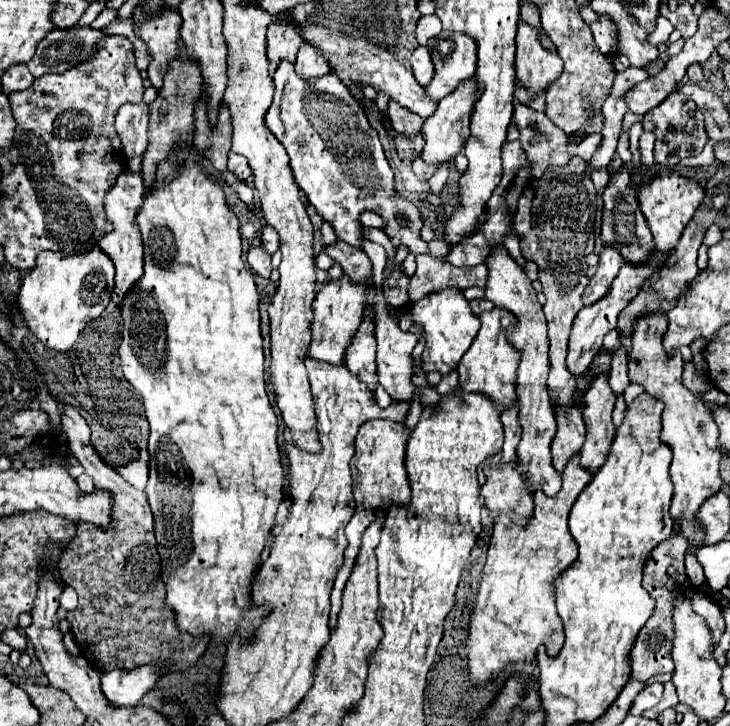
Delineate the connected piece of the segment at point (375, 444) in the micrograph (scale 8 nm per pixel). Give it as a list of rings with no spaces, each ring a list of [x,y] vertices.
[[[368,420],[360,426],[356,436],[356,452],[350,460],[352,470],[352,492],[358,506],[364,506],[366,512],[374,512],[376,508],[388,508],[390,504],[406,506],[410,496],[410,480],[404,468],[404,454],[410,430],[404,422],[392,420]]]

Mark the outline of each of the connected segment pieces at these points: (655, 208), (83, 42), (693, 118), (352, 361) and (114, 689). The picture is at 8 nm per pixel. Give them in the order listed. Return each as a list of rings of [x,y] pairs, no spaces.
[[[660,170],[656,174],[656,178],[648,180],[640,188],[640,206],[644,210],[648,228],[654,236],[658,250],[672,250],[676,246],[686,224],[692,220],[696,208],[700,206],[702,198],[704,198],[704,188],[696,180],[684,178],[672,170]]]
[[[76,24],[72,28],[54,28],[38,44],[34,58],[28,62],[28,68],[36,78],[48,72],[62,74],[92,58],[98,52],[96,44],[106,38],[108,34],[90,26]]]
[[[672,92],[660,106],[646,112],[644,120],[642,120],[642,126],[644,126],[644,132],[654,132],[656,134],[654,160],[662,168],[676,168],[676,164],[682,158],[700,154],[704,144],[708,142],[702,112],[698,110],[698,106],[686,94],[680,94],[680,92]]]
[[[366,306],[366,316],[356,330],[356,334],[350,340],[350,346],[346,348],[344,362],[346,366],[358,374],[370,390],[376,390],[378,378],[376,378],[376,338],[374,338],[374,322],[372,322],[372,306]]]
[[[144,664],[132,670],[102,672],[100,684],[104,696],[116,706],[136,706],[140,698],[160,682],[162,674],[154,664]]]

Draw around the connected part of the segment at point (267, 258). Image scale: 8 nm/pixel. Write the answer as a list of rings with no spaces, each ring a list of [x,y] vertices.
[[[254,246],[248,250],[246,254],[248,266],[252,272],[256,272],[262,278],[270,278],[272,272],[272,254],[268,254],[262,246]]]

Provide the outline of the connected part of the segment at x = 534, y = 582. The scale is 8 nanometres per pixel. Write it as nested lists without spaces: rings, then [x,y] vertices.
[[[574,454],[564,466],[562,490],[556,496],[544,496],[542,490],[536,490],[536,508],[526,526],[518,526],[506,516],[496,518],[468,630],[468,666],[472,682],[484,684],[510,662],[532,660],[540,644],[546,644],[547,654],[552,657],[561,650],[565,635],[554,606],[552,578],[576,560],[578,544],[570,534],[568,514],[590,478],[592,472],[580,466],[580,454]]]

